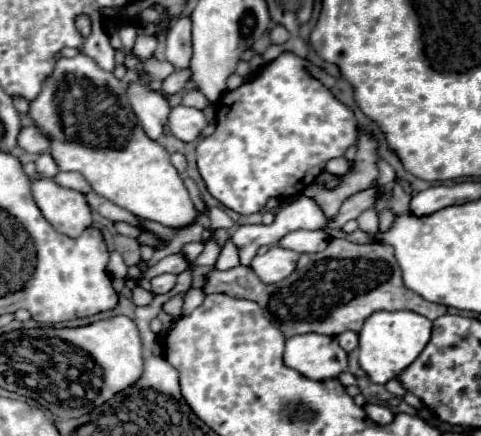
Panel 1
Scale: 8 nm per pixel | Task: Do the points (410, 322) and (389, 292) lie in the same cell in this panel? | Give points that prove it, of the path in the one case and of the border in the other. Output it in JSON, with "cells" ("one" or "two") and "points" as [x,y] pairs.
{"cells":"two","points":[[359,335],[365,320],[371,314],[381,310],[416,312],[432,321]]}

